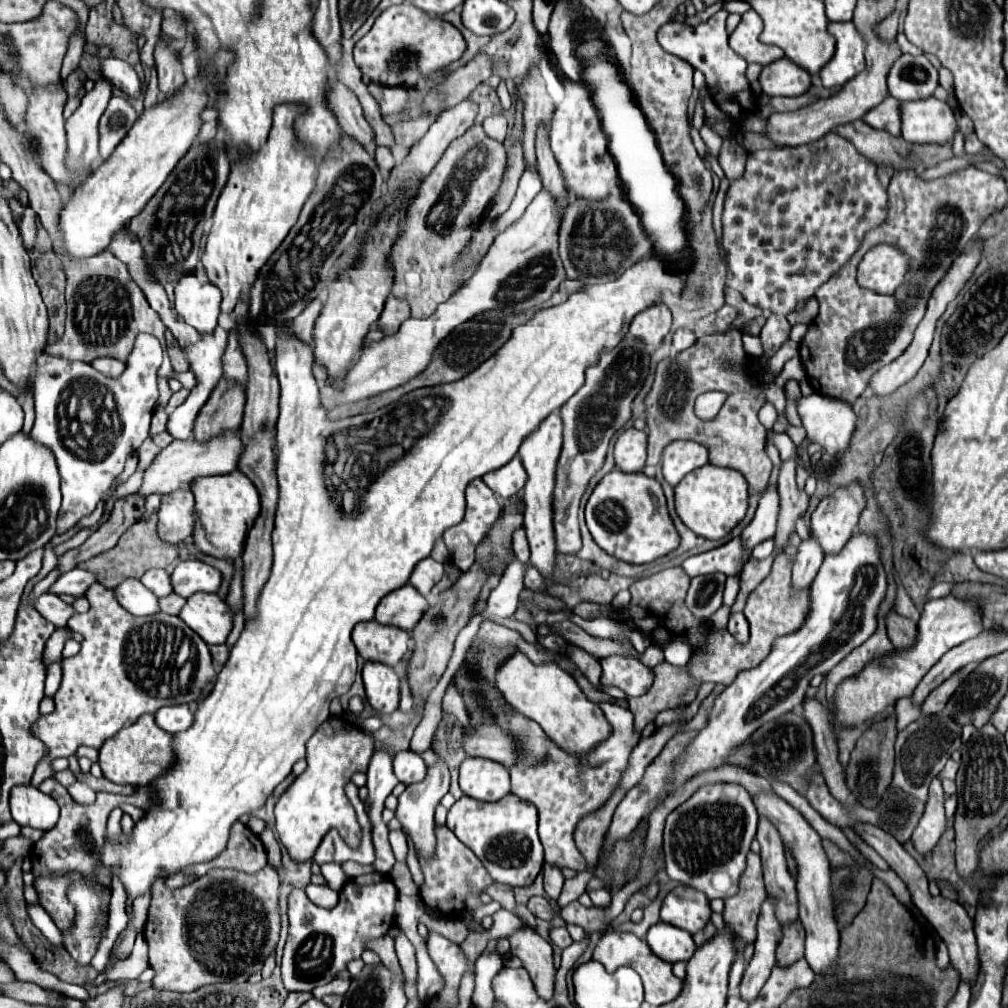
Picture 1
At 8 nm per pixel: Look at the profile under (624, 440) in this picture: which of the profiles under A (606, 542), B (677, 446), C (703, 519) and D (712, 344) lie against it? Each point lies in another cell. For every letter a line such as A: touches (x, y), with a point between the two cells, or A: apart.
A: touches (631, 471)
B: apart
C: apart
D: touches (646, 448)

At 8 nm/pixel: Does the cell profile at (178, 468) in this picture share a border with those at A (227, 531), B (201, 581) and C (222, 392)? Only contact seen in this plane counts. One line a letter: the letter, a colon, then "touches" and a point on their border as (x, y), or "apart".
A: touches (213, 475)
B: apart
C: touches (215, 435)

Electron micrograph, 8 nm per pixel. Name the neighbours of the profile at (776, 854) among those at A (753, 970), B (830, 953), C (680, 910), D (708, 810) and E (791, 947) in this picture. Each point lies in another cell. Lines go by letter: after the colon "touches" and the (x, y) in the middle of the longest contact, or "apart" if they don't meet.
A: touches (774, 909)
B: touches (775, 827)
C: apart
D: touches (756, 826)
E: touches (790, 921)

